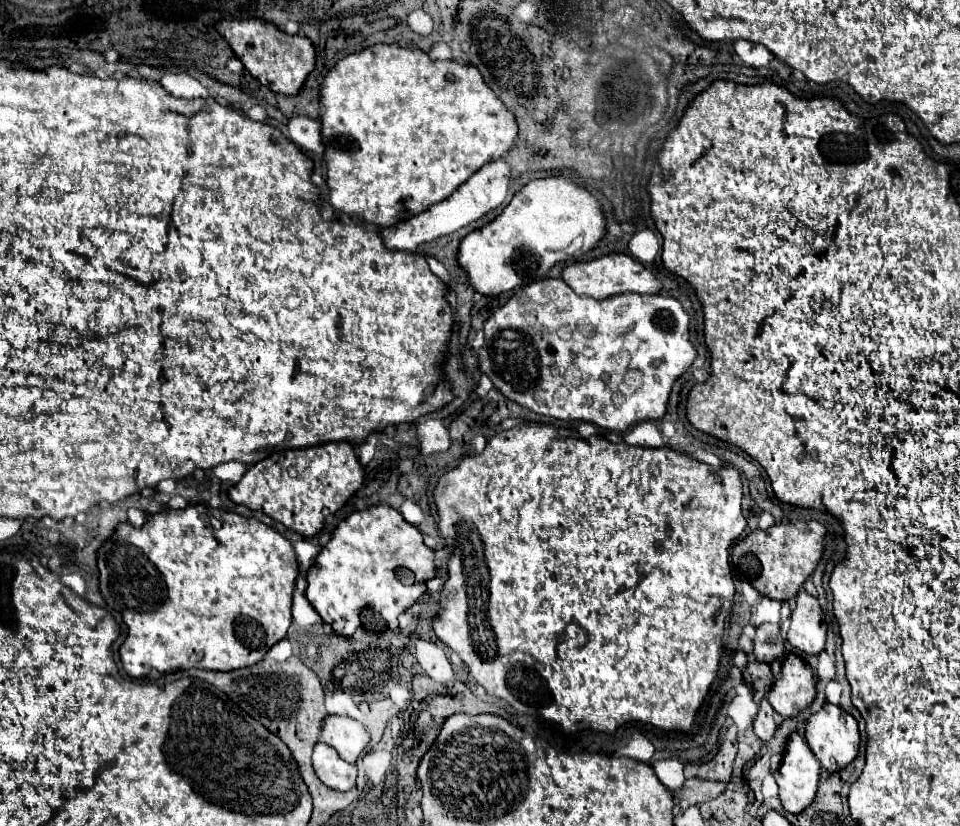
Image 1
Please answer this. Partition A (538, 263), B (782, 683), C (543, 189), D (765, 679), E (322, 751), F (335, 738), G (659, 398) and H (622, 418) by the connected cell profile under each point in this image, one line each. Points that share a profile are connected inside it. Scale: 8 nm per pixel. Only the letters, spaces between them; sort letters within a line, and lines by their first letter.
A C
B
D
E
F
G H

